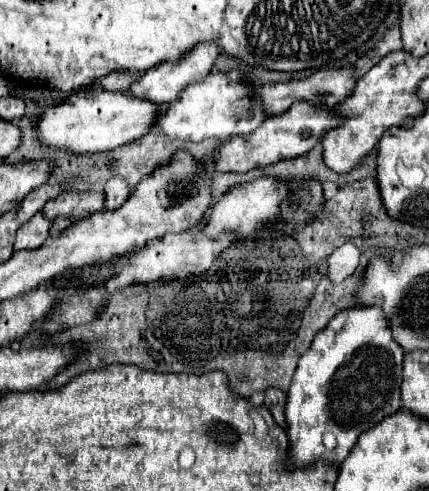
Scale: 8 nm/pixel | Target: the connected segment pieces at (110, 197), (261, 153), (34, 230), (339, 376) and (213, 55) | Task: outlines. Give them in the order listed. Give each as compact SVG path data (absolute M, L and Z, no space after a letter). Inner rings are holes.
M115 176L105 184L105 210L117 210L129 198L129 186L123 178Z
M295 102L289 110L277 116L269 116L249 136L233 136L213 150L213 168L217 172L249 172L257 166L267 166L283 158L297 158L307 154L323 136L325 130L335 128L339 122L327 110L307 102Z
M37 212L29 222L25 222L17 230L15 252L17 250L33 250L33 248L39 248L47 240L49 228L51 228L51 222L47 218L43 218L41 212Z
M355 306L341 310L333 320L315 336L311 348L301 356L299 366L293 374L293 382L287 392L285 420L289 436L289 456L285 458L287 468L303 468L319 460L339 466L341 460L353 448L357 436L389 414L401 408L401 364L403 348L393 340L389 324L377 306Z
M199 44L193 48L193 52L185 54L177 64L159 64L157 68L151 68L143 74L143 78L139 82L135 82L131 88L129 88L129 94L135 96L135 98L143 98L143 100L149 100L151 104L157 104L161 108L165 108L167 104L171 104L173 100L177 100L179 92L185 90L189 84L195 84L195 82L201 82L213 68L213 62L217 60L219 52L215 48L215 44Z

